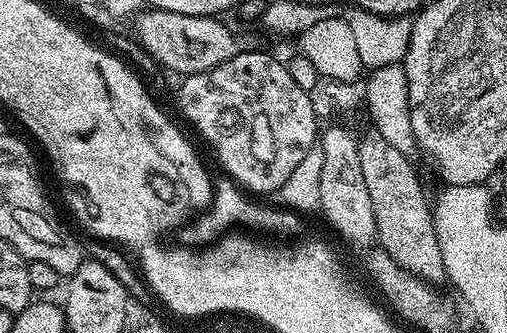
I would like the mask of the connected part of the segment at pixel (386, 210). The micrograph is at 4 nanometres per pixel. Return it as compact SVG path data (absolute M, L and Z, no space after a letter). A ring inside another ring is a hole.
M375 128L370 129L370 134L361 134L357 147L359 148L359 165L363 167L363 180L367 184L367 196L371 196L371 208L375 212L377 225L376 241L393 258L411 273L422 278L425 282L441 284L446 281L443 252L439 248L439 236L435 232L433 223L433 208L431 198L425 195L425 186L413 167L414 159L408 154L399 152L393 142L383 140L383 136Z

